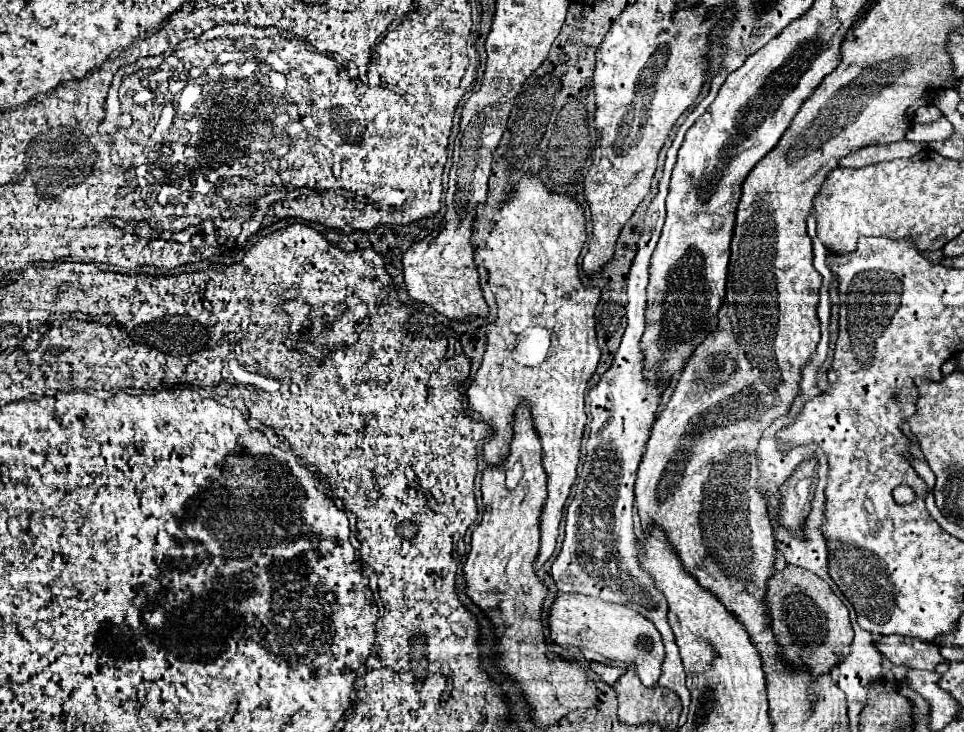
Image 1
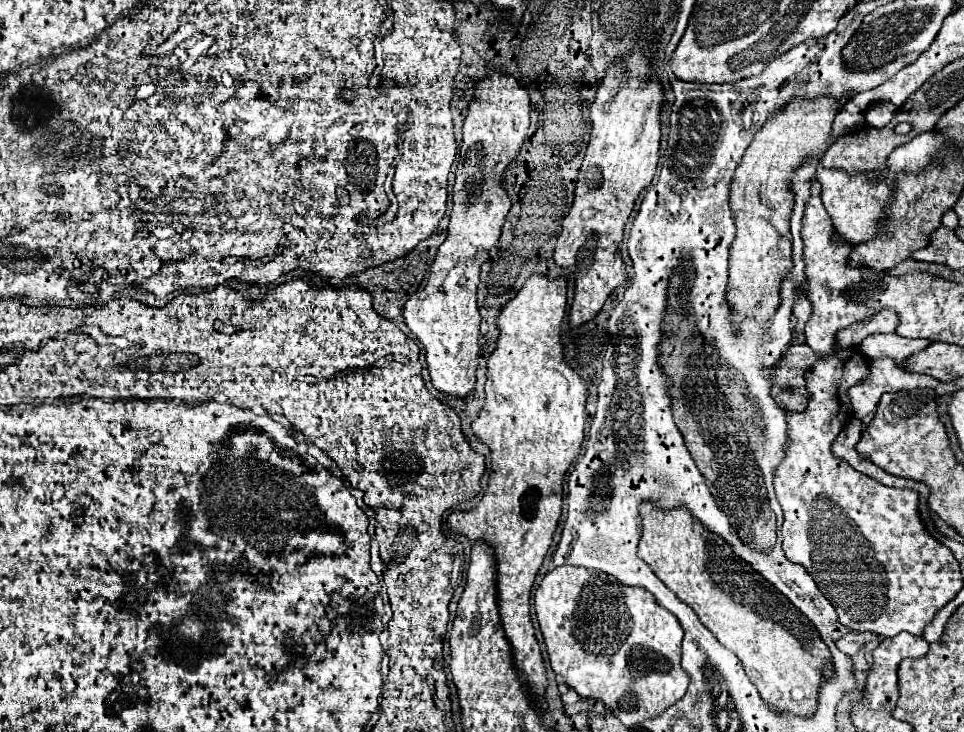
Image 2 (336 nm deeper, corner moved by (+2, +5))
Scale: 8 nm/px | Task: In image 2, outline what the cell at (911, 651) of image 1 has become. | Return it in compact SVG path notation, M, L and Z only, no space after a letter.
M849 632L849 634L845 634L837 644L839 644L839 650L843 650L845 654L849 654L849 656L853 656L853 654L857 654L865 644L869 644L869 642L879 642L881 638L877 636L877 634L873 634L873 632Z

